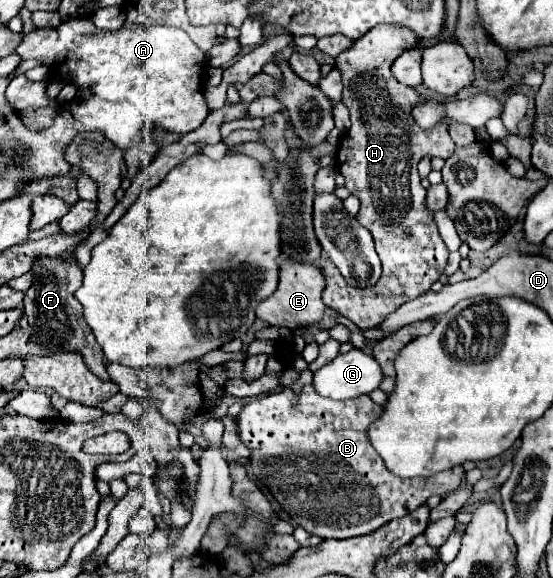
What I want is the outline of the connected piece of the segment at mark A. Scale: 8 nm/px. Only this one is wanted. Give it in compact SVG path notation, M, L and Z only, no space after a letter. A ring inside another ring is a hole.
M76 17L76 19L74 19L74 21L66 21L66 23L62 23L62 25L60 25L60 27L56 27L56 29L34 29L34 31L30 31L30 33L26 33L26 35L24 35L24 39L22 39L22 43L20 43L20 45L18 45L18 49L16 49L16 53L18 53L18 55L20 55L20 57L22 57L22 59L38 59L38 61L42 61L42 63L44 63L44 65L48 65L48 67L50 67L50 69L54 69L54 67L56 67L56 75L68 75L68 77L70 77L70 79L72 79L72 83L74 83L74 85L76 85L76 87L90 87L90 89L92 89L92 93L94 93L94 95L96 95L96 97L100 97L100 99L106 99L106 101L122 101L122 99L126 99L126 101L130 101L130 105L132 105L132 115L134 115L134 129L136 129L136 131L138 131L138 137L136 137L136 139L134 139L134 141L132 141L132 143L130 143L130 145L128 145L128 147L126 147L126 149L121 149L121 150L122 150L122 153L123 153L123 163L124 163L124 153L126 153L126 151L128 151L128 149L130 149L130 147L132 147L132 145L134 145L134 143L136 143L136 141L140 141L140 139L142 139L142 131L144 131L144 123L158 123L158 125L160 125L160 127L162 127L162 129L166 129L166 131L168 131L168 133L166 133L166 135L180 135L180 137L182 137L182 135L184 135L184 133L188 133L188 131L194 131L194 129L196 129L196 123L200 123L200 121L204 121L204 120L205 120L205 119L206 119L206 115L208 115L208 109L206 109L206 101L204 101L204 83L202 83L202 77L200 77L200 75L202 75L202 71L204 71L204 67L206 67L206 55L204 55L204 53L202 53L202 51L200 51L200 49L198 49L198 47L196 47L196 45L194 45L194 43L192 43L192 41L190 41L190 39L188 39L188 35L186 35L186 33L184 33L184 31L180 31L180 29L176 29L176 27L146 27L146 29L144 29L144 27L142 27L142 25L138 25L138 23L124 23L124 29L120 29L120 31L100 31L100 29L98 29L98 27L94 27L94 23L92 23L92 19L90 19L90 17Z

